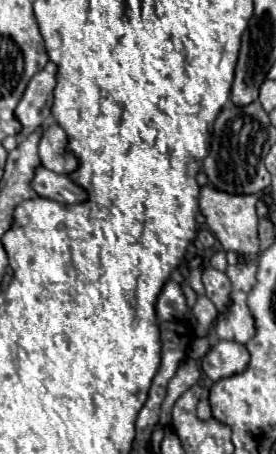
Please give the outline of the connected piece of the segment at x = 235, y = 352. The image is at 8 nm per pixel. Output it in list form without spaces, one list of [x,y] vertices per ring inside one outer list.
[[[219,341],[203,357],[203,371],[211,381],[221,381],[247,369],[247,347],[235,341]]]

